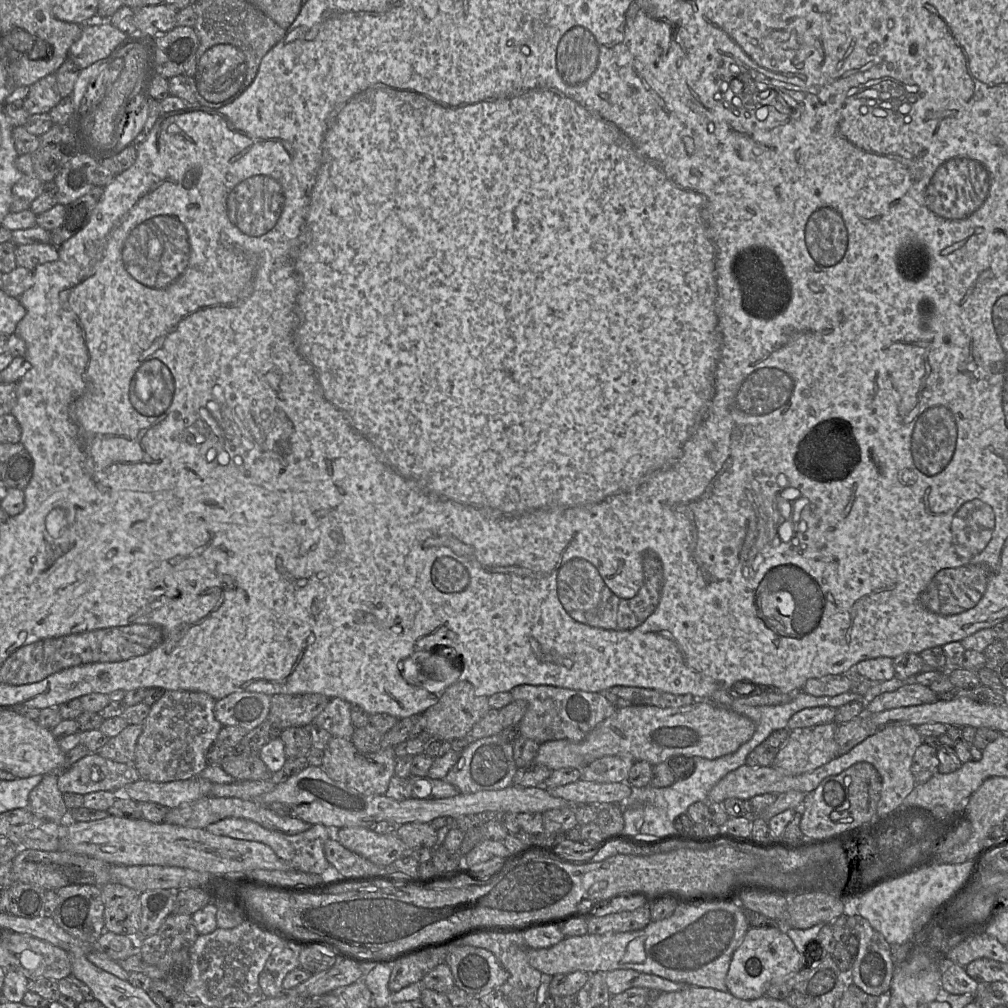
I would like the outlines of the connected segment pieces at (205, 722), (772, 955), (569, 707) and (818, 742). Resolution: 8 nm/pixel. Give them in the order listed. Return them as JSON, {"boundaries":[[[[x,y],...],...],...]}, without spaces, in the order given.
{"boundaries":[[[[165,692],[151,707],[136,744],[133,766],[140,779],[173,782],[199,776],[208,765],[206,752],[223,727],[215,717],[215,703],[216,700],[204,692]]],[[[781,925],[751,927],[732,955],[725,983],[733,996],[753,1000],[764,996],[773,983],[795,974],[803,967],[804,954],[797,950]]],[[[523,684],[514,687],[510,693],[513,700],[527,702],[527,710],[517,726],[518,734],[540,745],[554,740],[580,742],[617,710],[617,707],[600,692]]],[[[834,721],[826,724],[806,728],[798,728],[789,732],[786,743],[780,748],[772,766],[788,775],[801,775],[812,772],[816,768],[828,763],[837,756],[835,733],[838,724]]]]}

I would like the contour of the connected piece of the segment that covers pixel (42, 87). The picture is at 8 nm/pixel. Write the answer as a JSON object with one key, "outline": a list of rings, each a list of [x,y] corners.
{"outline":[[[51,73],[29,86],[28,96],[22,107],[30,115],[49,113],[61,99],[57,88],[56,75]]]}

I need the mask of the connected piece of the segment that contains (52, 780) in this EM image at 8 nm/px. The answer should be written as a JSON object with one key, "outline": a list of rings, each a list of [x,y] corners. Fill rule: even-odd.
{"outline":[[[59,773],[42,775],[42,781],[29,794],[28,809],[40,818],[62,824],[67,821],[68,809],[63,793],[58,789]]]}

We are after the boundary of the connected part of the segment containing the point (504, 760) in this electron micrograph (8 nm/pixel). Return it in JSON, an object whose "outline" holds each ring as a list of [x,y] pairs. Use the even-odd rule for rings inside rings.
{"outline":[[[499,734],[471,741],[459,754],[458,761],[450,769],[445,780],[454,785],[459,793],[470,794],[485,790],[504,789],[512,784],[514,774],[517,770],[513,758],[513,742]]]}

